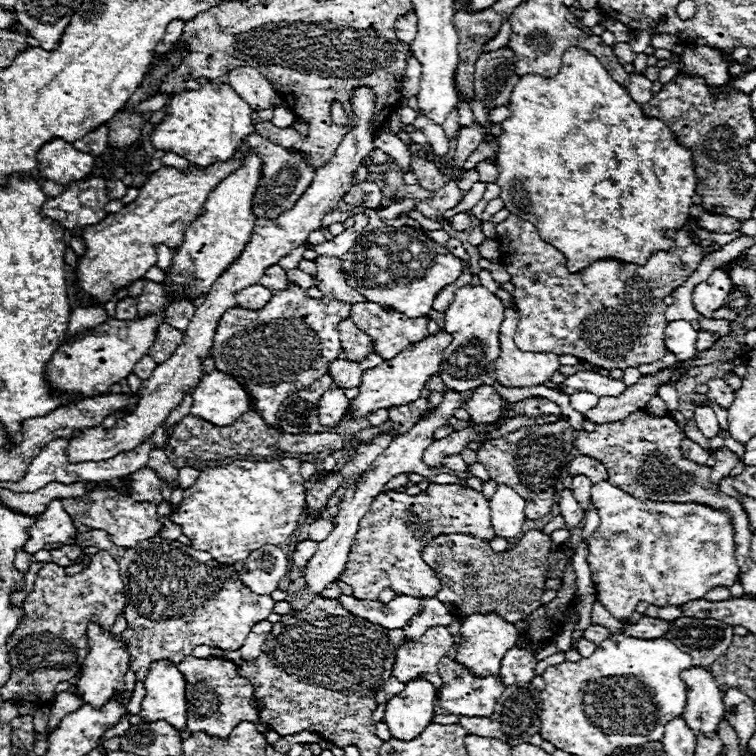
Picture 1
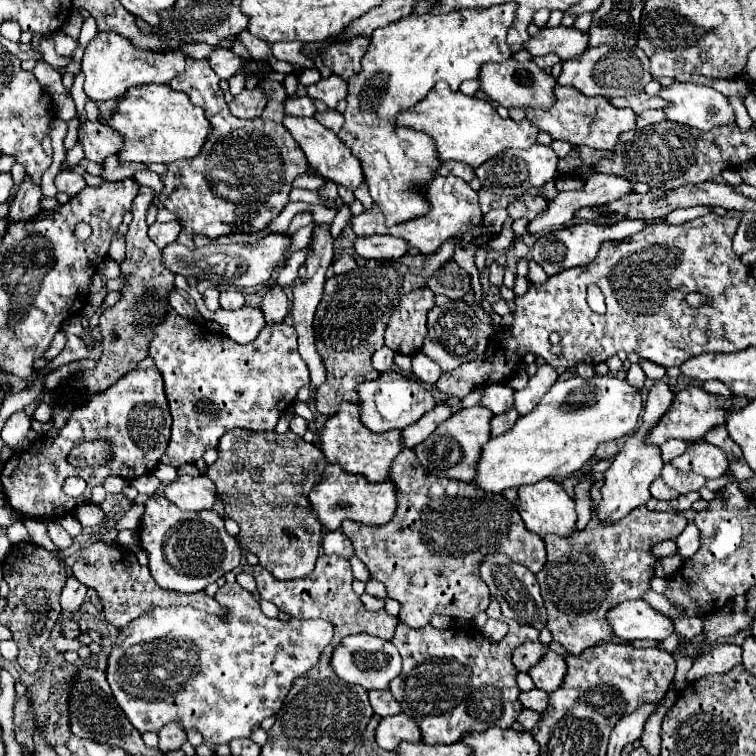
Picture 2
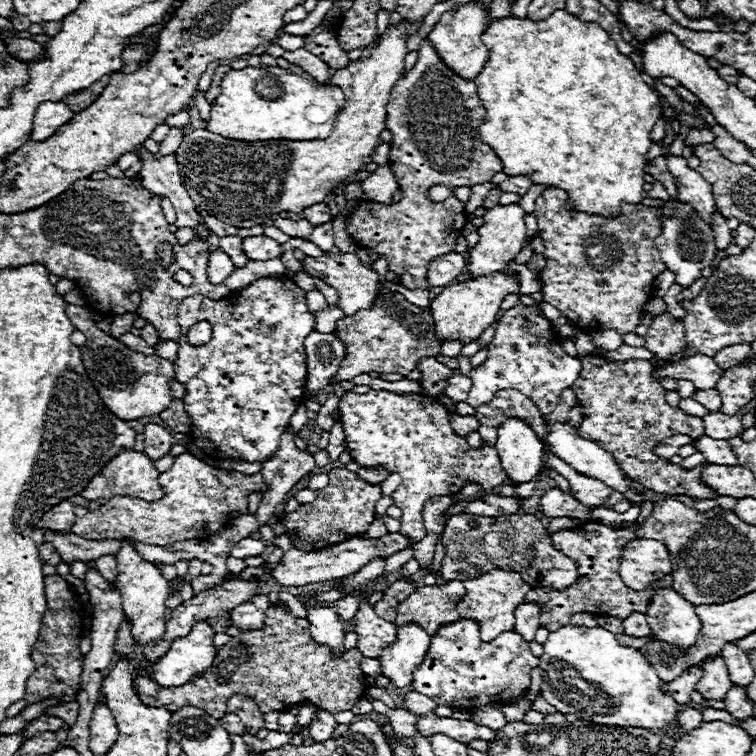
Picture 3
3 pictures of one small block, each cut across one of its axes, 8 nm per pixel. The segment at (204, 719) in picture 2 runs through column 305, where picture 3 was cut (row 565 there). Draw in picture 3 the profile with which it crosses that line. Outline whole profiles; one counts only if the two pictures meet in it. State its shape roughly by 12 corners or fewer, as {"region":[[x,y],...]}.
{"region":[[630,540],[620,578],[646,590],[672,572],[658,540]]}

